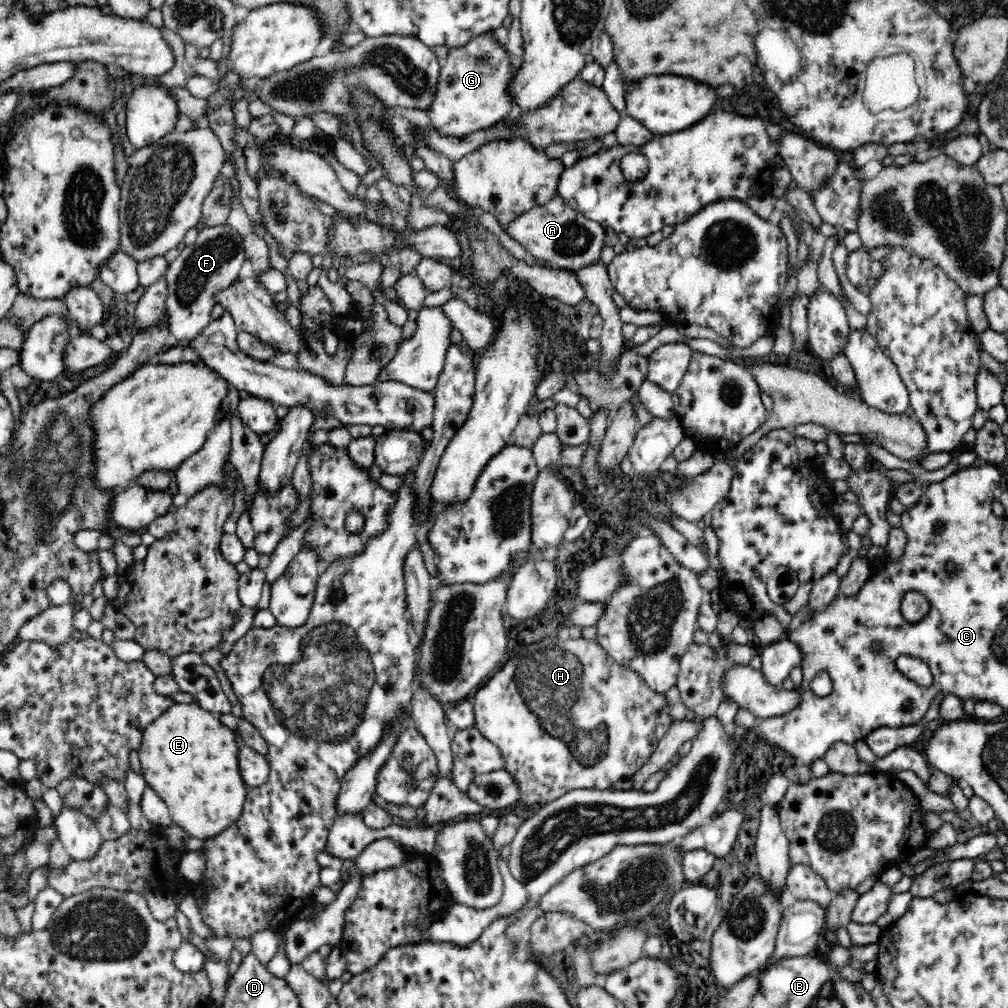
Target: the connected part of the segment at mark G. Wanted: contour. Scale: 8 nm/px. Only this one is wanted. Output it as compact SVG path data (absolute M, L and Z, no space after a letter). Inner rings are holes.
M492 31L472 38L462 47L452 47L441 67L434 96L425 110L428 115L426 128L442 137L458 139L508 120L514 106L505 86L513 70L505 49L492 40Z

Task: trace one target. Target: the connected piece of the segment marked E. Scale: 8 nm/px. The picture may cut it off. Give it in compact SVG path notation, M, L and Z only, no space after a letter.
M174 701L157 719L154 719L149 726L146 726L146 730L142 736L142 744L137 748L140 761L140 773L145 780L146 786L152 788L158 796L166 803L171 814L171 819L182 830L186 831L192 837L198 837L208 839L215 837L221 832L224 832L230 825L234 825L237 818L242 812L242 803L245 799L247 788L242 782L239 773L239 747L236 745L236 736L218 719L218 716L214 716L211 712L204 710L197 703L178 703Z

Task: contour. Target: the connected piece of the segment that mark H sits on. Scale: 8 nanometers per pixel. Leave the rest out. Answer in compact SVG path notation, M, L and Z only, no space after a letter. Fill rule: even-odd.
M558 637L544 638L544 640L536 642L536 644L526 646L522 652L526 652L526 656L522 656L522 664L520 664L518 658L510 660L499 675L494 674L477 689L471 695L471 699L476 713L475 727L482 734L482 737L486 738L498 749L503 760L501 769L516 781L518 787L517 800L526 806L528 804L545 805L572 789L610 789L612 784L616 784L618 780L631 779L648 762L660 740L668 732L668 726L674 724L674 720L670 719L668 715L668 708L664 703L664 694L652 692L636 673L617 664L614 659L604 652L604 648L596 644L595 640L584 640L582 637L576 638L576 640L572 640L572 638L560 640Z

